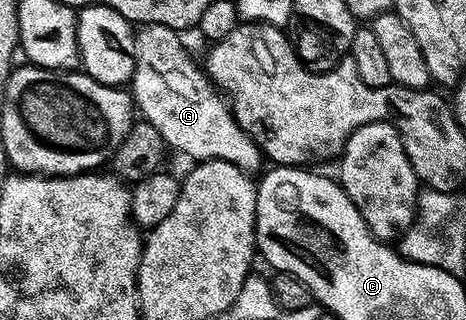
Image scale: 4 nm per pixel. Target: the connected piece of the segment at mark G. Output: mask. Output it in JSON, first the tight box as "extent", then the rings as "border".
{"extent":[130,23,262,172],"border":[[[145,23],[136,31],[136,69],[130,94],[142,119],[161,134],[171,150],[173,147],[189,155],[192,161],[230,161],[230,165],[238,165],[243,171],[259,172],[262,164],[259,145],[238,125],[231,106],[213,87],[205,68],[188,55],[189,48],[182,45],[179,34],[166,25]]]}

